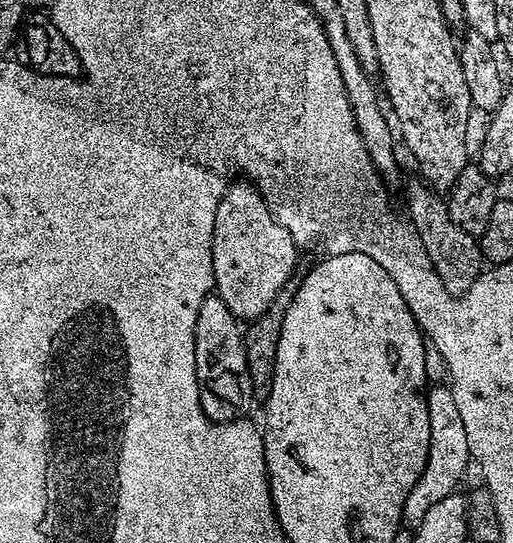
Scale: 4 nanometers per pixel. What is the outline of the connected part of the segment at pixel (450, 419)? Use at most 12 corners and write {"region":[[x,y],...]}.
{"region":[[432,386],[429,457],[403,506],[418,525],[456,494],[471,439],[450,386]]}

